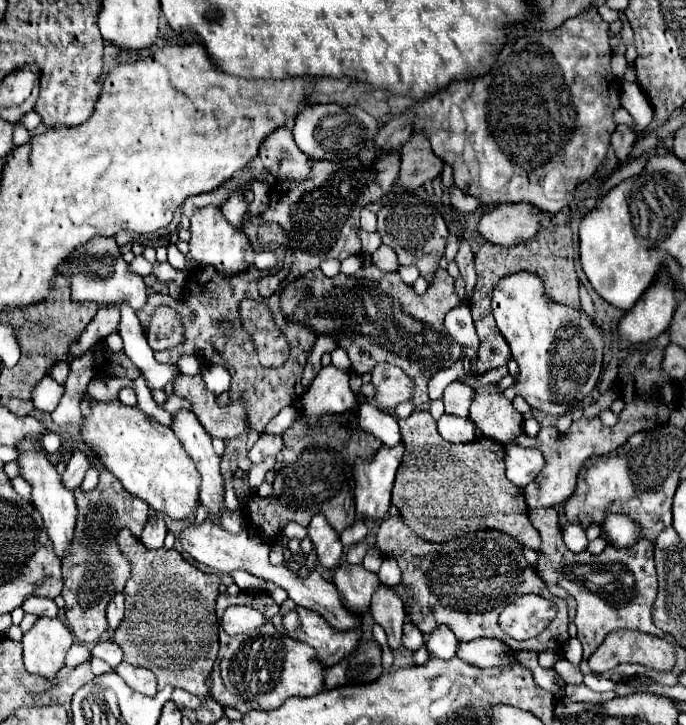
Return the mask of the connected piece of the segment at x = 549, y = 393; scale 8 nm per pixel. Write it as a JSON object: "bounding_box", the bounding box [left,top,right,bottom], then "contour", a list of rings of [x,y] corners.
{"bounding_box":[492,271,604,415],"contour":[[[528,271],[504,277],[498,283],[492,295],[492,311],[520,369],[516,393],[534,409],[564,415],[566,403],[574,403],[578,389],[588,389],[588,373],[602,371],[604,337],[600,327],[582,309],[552,301],[544,293],[542,279]]]}

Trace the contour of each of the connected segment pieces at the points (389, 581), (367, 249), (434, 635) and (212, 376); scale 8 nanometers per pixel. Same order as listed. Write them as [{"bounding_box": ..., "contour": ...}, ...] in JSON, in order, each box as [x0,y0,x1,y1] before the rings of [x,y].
[{"bounding_box":[378,559,400,587],"contour":[[[384,559],[382,561],[382,567],[380,567],[380,571],[378,571],[378,579],[384,583],[384,585],[388,585],[388,587],[394,587],[394,585],[398,585],[400,583],[400,567],[398,567],[398,563],[394,561],[394,559]]]},{"bounding_box":[358,229,382,255],"contour":[[[360,229],[358,235],[362,243],[362,253],[365,255],[372,255],[382,243],[381,236],[378,232],[371,232],[370,234]]]},{"bounding_box":[426,625,458,659],"contour":[[[446,625],[434,627],[426,641],[426,649],[440,659],[452,659],[456,655],[456,647],[458,647],[458,639],[452,631],[448,631]]]},{"bounding_box":[202,365,230,395],"contour":[[[204,365],[202,377],[204,377],[206,387],[216,395],[230,389],[230,375],[228,375],[228,371],[224,367],[208,367],[208,365]]]}]

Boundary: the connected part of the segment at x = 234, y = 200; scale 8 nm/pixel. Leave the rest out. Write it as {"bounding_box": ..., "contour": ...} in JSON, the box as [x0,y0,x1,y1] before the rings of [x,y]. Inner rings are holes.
{"bounding_box":[220,187,248,227],"contour":[[[238,187],[238,189],[220,205],[220,211],[222,211],[224,219],[226,219],[230,225],[240,227],[242,217],[244,217],[244,213],[248,211],[248,203],[244,201],[244,191],[242,191],[242,187]]]}

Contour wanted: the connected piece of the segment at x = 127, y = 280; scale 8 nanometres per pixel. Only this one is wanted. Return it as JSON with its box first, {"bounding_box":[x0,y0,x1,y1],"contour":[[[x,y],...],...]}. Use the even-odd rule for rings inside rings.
{"bounding_box":[64,239,148,309],"contour":[[[92,239],[92,243],[86,243],[76,251],[76,259],[68,261],[64,265],[64,273],[72,277],[72,297],[76,301],[96,301],[100,305],[118,305],[120,299],[124,299],[130,307],[140,309],[148,301],[146,285],[140,275],[132,273],[128,263],[122,259],[120,247],[114,239]]]}

